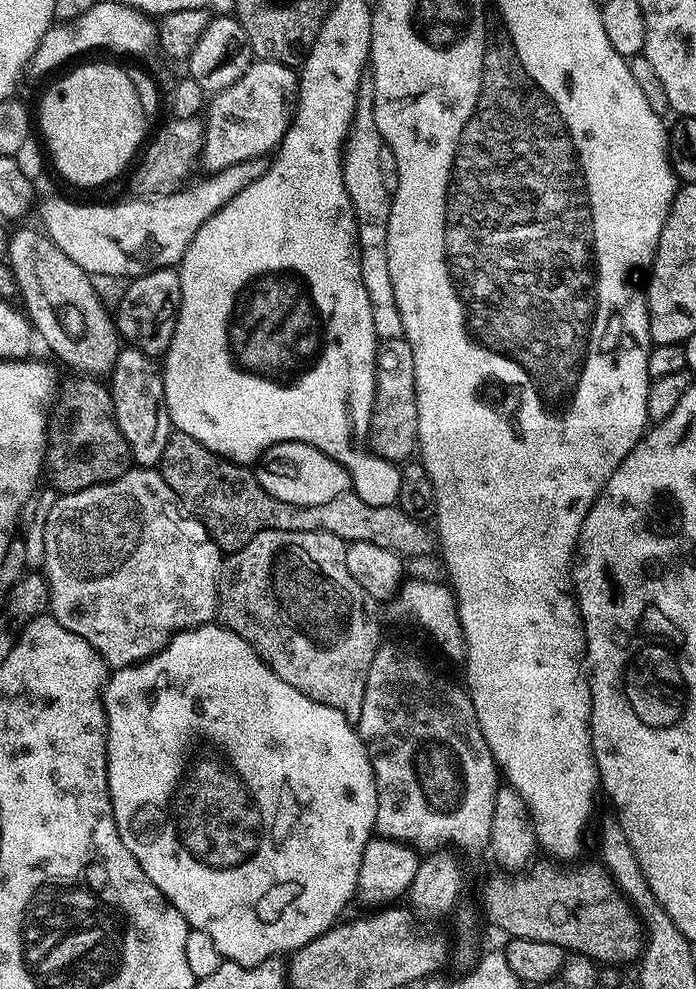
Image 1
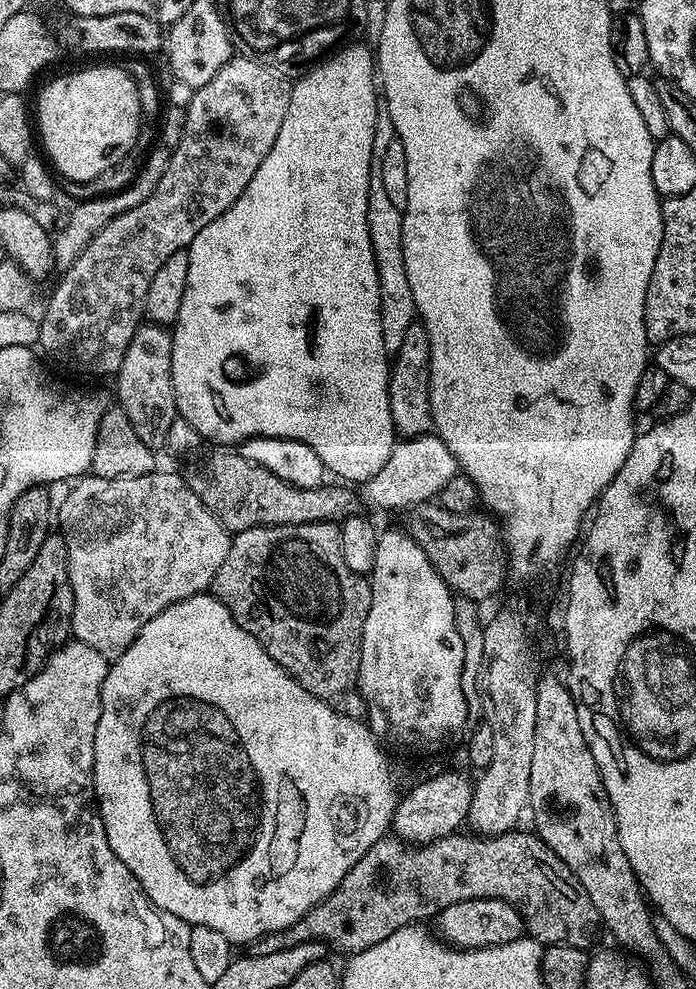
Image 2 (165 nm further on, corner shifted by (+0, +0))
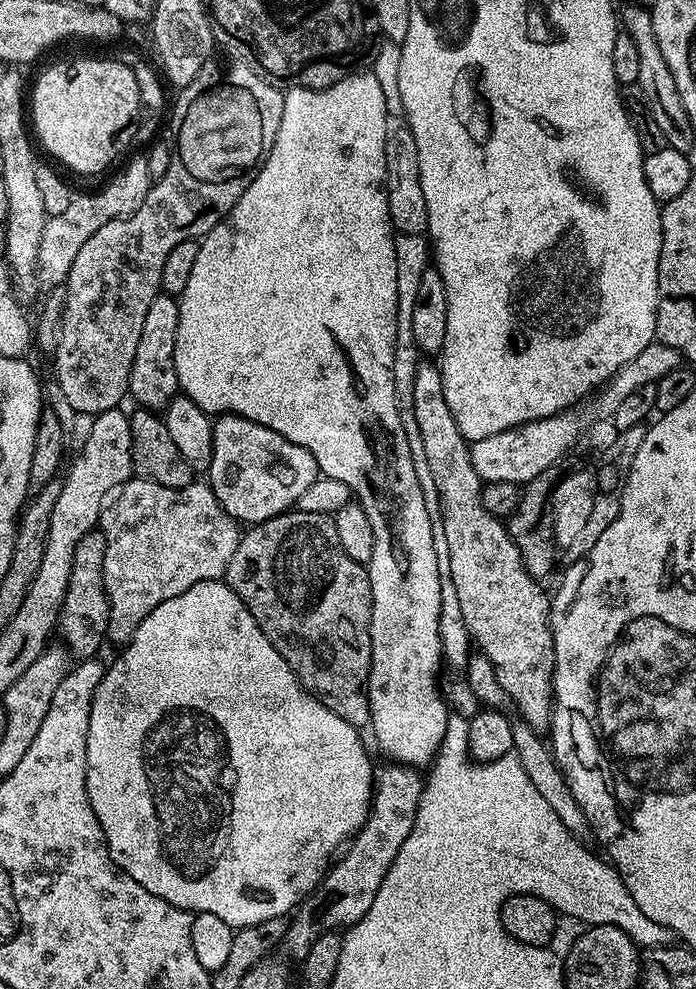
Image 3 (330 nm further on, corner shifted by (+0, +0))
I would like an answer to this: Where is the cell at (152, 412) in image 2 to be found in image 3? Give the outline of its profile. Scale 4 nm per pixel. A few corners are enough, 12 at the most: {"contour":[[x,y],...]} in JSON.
{"contour":[[177,297],[150,302],[128,390],[141,408],[178,395]]}

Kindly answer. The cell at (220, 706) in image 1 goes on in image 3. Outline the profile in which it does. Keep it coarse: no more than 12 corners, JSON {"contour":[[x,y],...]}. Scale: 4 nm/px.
{"contour":[[198,582],[96,687],[110,858],[233,930],[368,817],[361,733]]}

